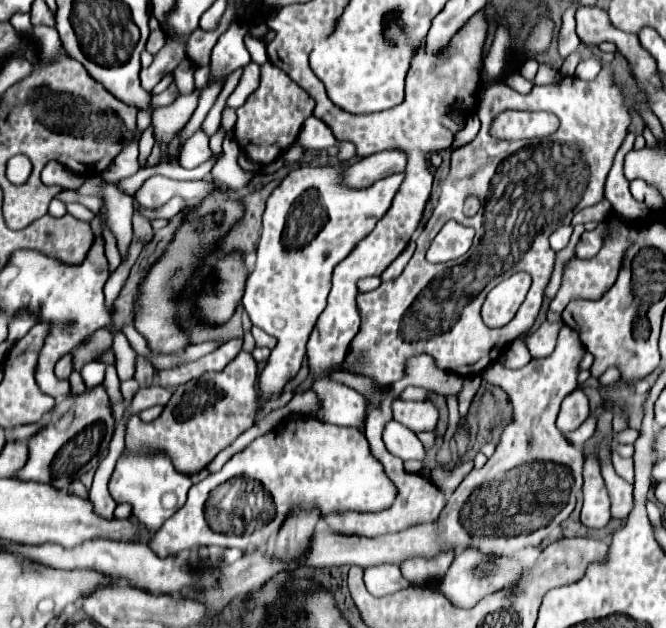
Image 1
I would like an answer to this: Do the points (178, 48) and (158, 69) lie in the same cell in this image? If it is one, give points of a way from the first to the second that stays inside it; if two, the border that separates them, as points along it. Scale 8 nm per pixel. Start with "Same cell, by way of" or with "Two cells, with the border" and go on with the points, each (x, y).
Same cell, by way of (166, 56)

